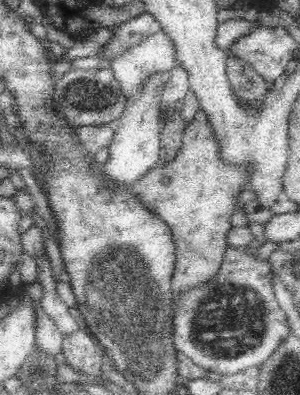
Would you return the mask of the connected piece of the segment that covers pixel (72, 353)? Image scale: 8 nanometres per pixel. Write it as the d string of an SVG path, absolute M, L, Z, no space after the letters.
M85 331L64 337L61 354L69 366L91 376L102 375L108 362L103 348Z

